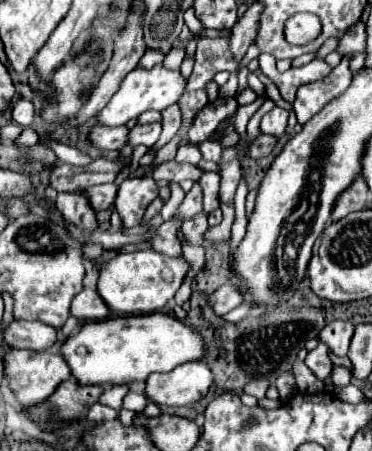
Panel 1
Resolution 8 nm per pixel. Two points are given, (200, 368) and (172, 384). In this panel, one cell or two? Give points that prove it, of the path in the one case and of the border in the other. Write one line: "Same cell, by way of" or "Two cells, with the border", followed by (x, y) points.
Same cell, by way of (186, 380)

